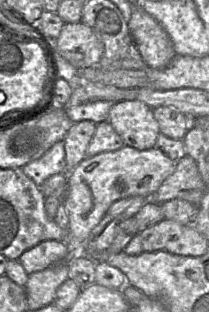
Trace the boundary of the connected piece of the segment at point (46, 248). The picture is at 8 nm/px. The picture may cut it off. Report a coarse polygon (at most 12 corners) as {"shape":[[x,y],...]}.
{"shape":[[45,240],[18,260],[30,275],[70,257],[65,242]]}

